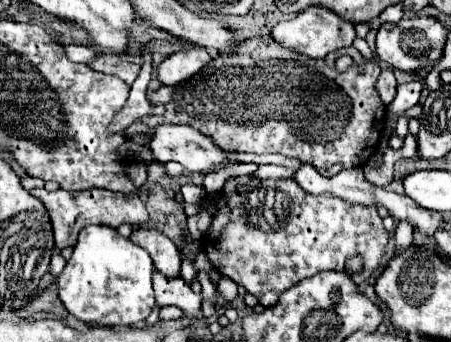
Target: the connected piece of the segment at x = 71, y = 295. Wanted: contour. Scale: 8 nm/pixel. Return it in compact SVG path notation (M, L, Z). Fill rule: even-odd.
M86 226L78 236L72 258L66 262L56 282L58 296L64 308L86 324L134 326L146 320L156 304L152 272L150 254L130 238L122 238L108 226Z

